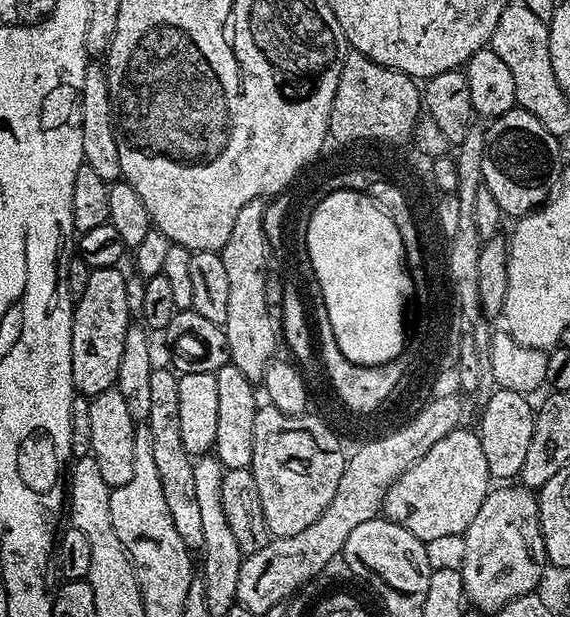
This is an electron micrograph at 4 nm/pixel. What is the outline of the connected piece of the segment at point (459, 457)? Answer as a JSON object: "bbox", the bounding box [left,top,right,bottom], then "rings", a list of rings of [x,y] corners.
{"bbox":[384,428,491,544],"rings":[[[458,428],[452,430],[447,436],[443,436],[443,440],[439,440],[435,448],[427,452],[427,456],[411,464],[411,468],[407,468],[403,476],[399,476],[399,480],[395,480],[385,494],[384,517],[390,518],[392,522],[401,523],[407,528],[407,532],[411,532],[411,536],[415,536],[420,542],[432,544],[440,538],[453,538],[456,534],[457,537],[464,535],[471,520],[475,520],[475,515],[479,513],[483,500],[489,495],[491,479],[487,468],[487,456],[483,456],[481,438],[476,429],[465,429]]]}

